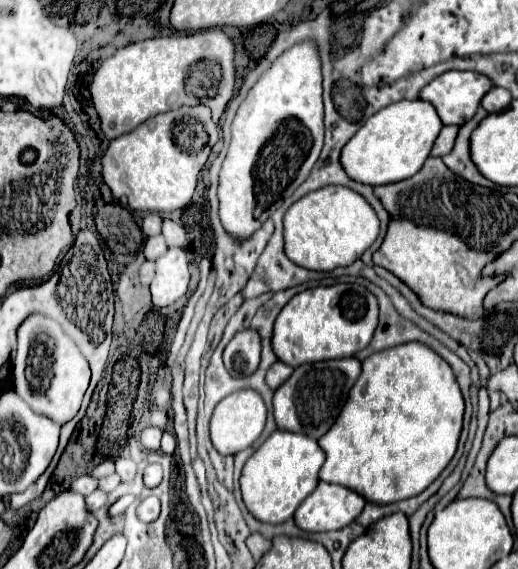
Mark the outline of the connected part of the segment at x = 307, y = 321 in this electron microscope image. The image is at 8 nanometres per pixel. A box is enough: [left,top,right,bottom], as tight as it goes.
[274,285,378,367]

